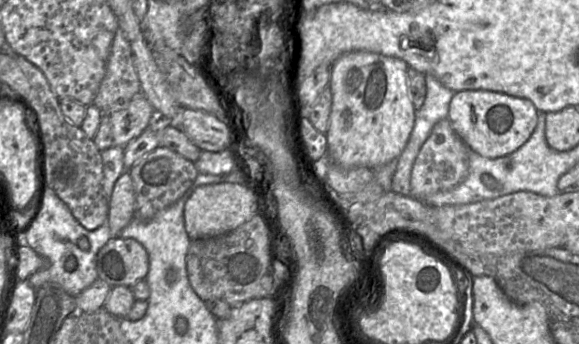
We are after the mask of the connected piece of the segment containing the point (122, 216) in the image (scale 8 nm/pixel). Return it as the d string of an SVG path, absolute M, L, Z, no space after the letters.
M128 170L121 174L115 182L108 202L107 223L111 238L119 236L134 217L135 190Z

